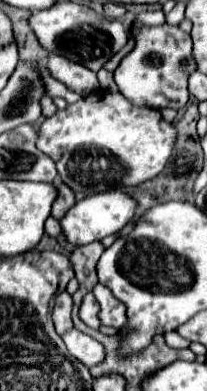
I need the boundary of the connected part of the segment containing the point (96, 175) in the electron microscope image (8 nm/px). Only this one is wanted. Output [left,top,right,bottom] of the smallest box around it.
[37,90,177,196]

